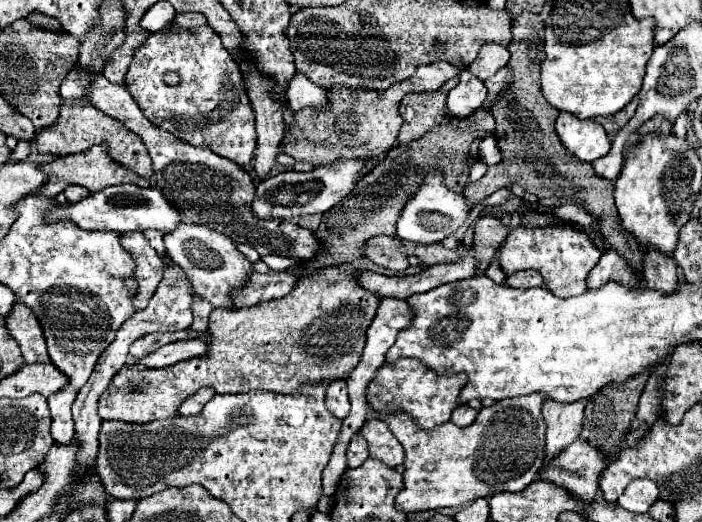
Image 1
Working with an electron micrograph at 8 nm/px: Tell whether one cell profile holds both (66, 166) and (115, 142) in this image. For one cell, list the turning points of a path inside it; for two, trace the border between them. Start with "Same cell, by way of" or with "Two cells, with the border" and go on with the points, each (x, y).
Two cells, with the border (60, 156), (66, 157), (70, 154), (82, 153), (88, 151), (89, 147), (93, 147), (93, 145), (102, 145), (109, 150), (111, 159), (119, 163)

